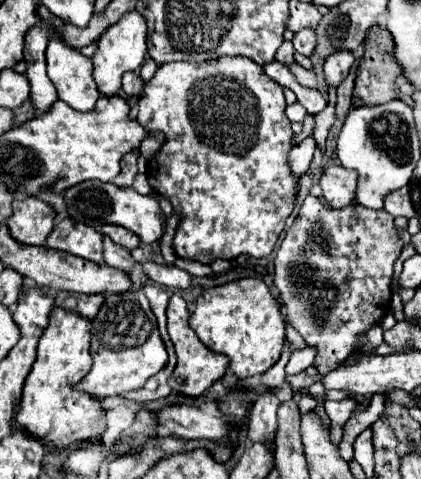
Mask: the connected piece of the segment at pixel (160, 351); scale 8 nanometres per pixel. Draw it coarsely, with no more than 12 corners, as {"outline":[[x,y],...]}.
{"outline":[[142,290],[106,296],[92,320],[98,398],[140,390],[168,354]]}

